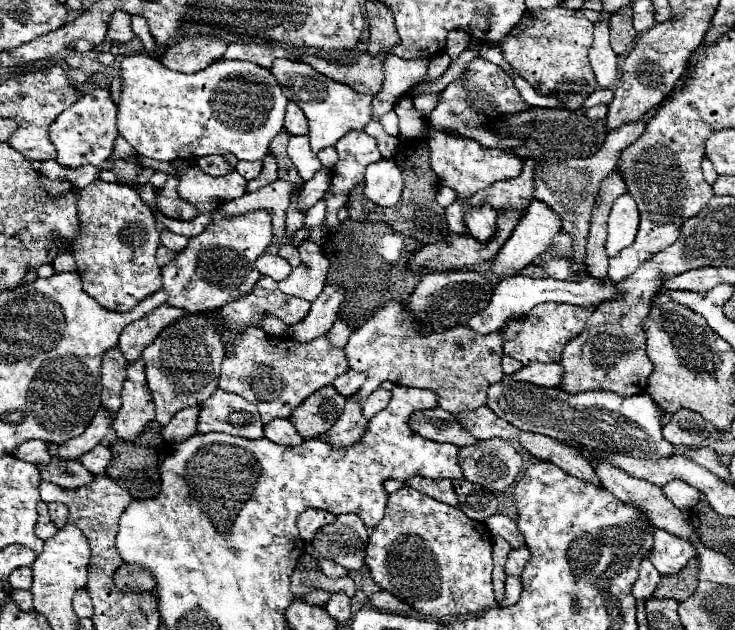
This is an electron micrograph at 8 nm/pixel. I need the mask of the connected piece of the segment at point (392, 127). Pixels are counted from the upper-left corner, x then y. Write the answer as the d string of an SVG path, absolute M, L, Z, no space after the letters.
M390 110L386 116L384 116L384 130L394 136L394 138L400 138L400 130L398 130L398 116L394 110Z

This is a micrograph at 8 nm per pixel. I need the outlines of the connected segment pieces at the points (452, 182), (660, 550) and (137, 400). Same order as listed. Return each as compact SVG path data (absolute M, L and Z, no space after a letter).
M438 130L428 132L428 148L430 148L430 166L438 174L440 184L454 188L460 198L474 194L480 188L486 188L498 180L514 178L522 170L522 158L506 150L484 148L470 138L452 138L450 134Z
M654 530L654 546L650 552L650 560L660 574L678 572L694 556L696 550L686 540L678 536L670 536L664 530Z
M136 360L128 364L128 378L122 388L122 408L118 410L112 428L118 440L134 442L152 420L154 404L144 376L144 362Z

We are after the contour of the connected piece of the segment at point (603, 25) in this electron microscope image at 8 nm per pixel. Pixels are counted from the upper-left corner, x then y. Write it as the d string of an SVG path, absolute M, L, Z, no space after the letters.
M604 12L600 16L602 18L600 18L600 24L594 28L594 42L592 42L588 58L596 74L598 86L608 88L618 80L618 56L610 48L610 40L608 40L608 18L610 16L604 16Z

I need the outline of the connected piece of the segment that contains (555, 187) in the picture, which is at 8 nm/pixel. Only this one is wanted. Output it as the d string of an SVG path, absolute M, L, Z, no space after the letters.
M642 116L638 122L626 124L618 130L612 130L606 138L606 144L602 144L602 148L588 158L540 160L536 166L534 198L544 200L562 218L562 230L566 234L570 234L570 238L572 238L572 268L578 268L578 270L574 270L576 280L588 276L588 272L584 270L586 268L586 244L588 244L588 234L590 234L588 232L590 230L590 212L594 206L596 192L598 192L602 180L614 170L620 150L628 148L644 132L646 120L648 120L648 116Z

